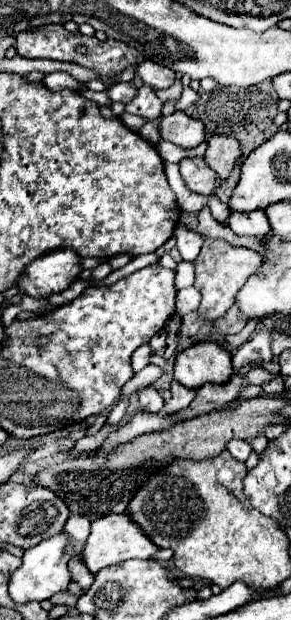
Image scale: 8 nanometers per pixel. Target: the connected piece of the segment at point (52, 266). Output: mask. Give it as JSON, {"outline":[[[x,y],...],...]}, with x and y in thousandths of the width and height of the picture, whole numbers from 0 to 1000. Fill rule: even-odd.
{"outline":[[[192,403],[192,406],[172,406],[144,416],[124,416],[117,423],[103,423],[82,439],[69,442],[62,448],[62,468],[76,474],[96,474],[96,477],[117,477],[117,481],[165,481],[172,474],[186,471],[213,471],[227,468],[275,442],[275,416],[247,410],[254,403]]]}

